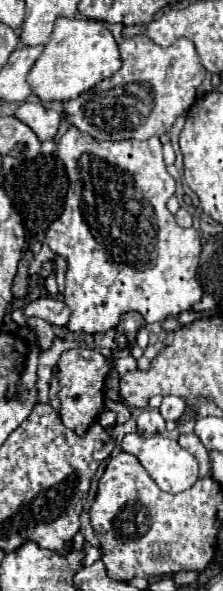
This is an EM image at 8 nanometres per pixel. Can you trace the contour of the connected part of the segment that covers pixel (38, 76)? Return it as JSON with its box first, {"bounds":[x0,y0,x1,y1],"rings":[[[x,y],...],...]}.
{"bounds":[27,18,121,100],"rings":[[[59,18],[55,22],[51,40],[45,44],[43,54],[31,68],[27,82],[41,100],[71,100],[81,92],[93,88],[101,80],[113,76],[121,68],[121,54],[113,34],[101,20]]]}

